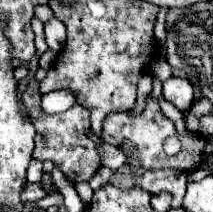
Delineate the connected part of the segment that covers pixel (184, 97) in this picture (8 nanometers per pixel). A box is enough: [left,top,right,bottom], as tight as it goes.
[164,77,194,109]

